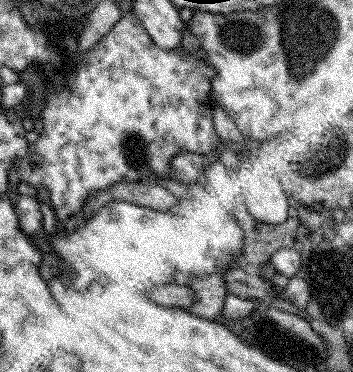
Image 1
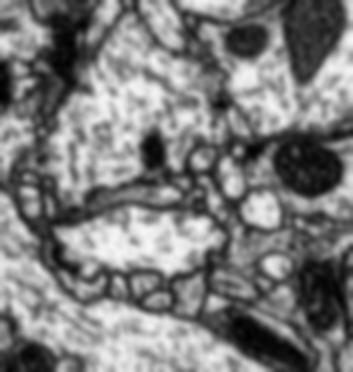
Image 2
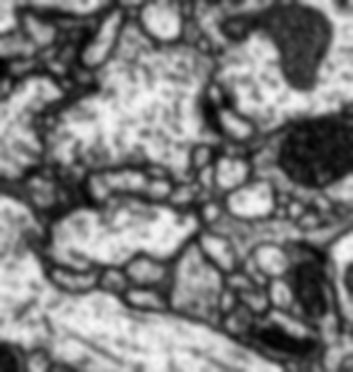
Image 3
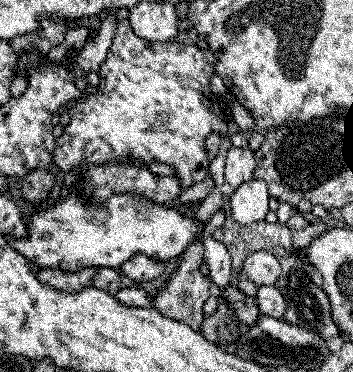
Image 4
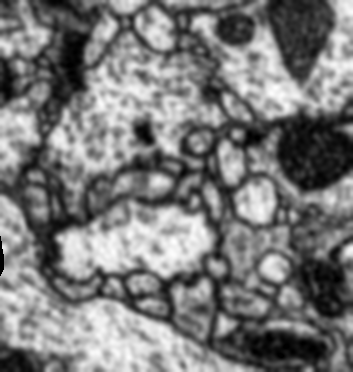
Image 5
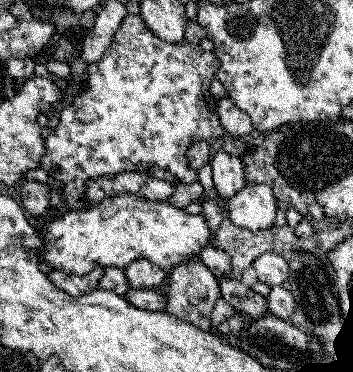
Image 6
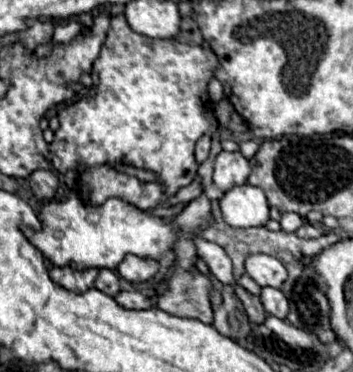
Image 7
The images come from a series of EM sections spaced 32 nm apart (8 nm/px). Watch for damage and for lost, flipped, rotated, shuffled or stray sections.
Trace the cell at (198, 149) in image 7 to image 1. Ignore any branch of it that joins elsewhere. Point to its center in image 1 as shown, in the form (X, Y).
(186, 168)

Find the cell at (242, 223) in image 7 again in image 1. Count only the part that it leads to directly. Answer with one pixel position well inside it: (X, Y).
(267, 201)

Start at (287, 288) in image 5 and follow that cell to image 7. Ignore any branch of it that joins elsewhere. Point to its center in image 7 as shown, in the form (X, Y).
(275, 304)

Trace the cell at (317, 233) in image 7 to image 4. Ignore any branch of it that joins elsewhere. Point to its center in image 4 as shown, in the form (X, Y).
(297, 221)

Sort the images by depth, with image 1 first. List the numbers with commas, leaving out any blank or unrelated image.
1, 2, 5, 6, 3, 4, 7

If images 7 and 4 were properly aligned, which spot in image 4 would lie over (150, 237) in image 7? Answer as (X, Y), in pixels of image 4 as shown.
(165, 234)

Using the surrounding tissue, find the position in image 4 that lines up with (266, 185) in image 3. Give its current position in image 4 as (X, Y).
(263, 187)

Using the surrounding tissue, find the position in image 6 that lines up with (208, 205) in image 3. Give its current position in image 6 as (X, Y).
(209, 210)

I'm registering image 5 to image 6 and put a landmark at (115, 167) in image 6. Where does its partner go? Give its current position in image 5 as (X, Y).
(115, 162)

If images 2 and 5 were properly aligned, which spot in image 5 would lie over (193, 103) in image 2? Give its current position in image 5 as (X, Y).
(185, 93)

